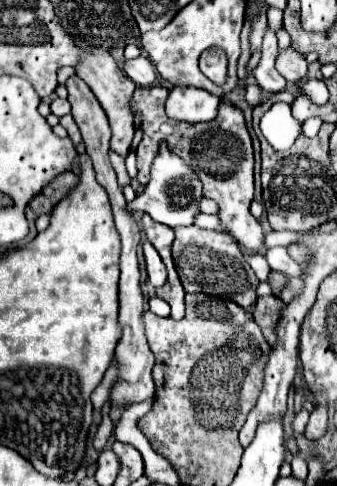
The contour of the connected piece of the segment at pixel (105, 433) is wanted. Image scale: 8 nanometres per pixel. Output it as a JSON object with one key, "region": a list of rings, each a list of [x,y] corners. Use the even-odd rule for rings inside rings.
{"region":[[[110,399],[103,405],[101,409],[102,421],[97,428],[97,432],[93,439],[93,446],[98,451],[103,451],[109,437],[114,429],[114,424],[109,418],[109,410],[111,408]]]}

